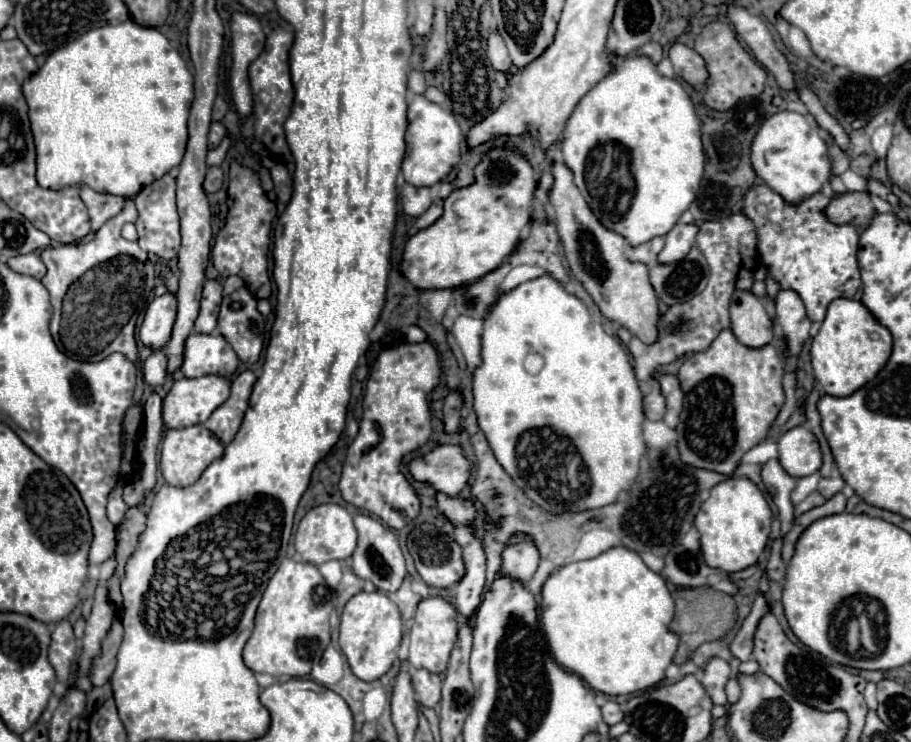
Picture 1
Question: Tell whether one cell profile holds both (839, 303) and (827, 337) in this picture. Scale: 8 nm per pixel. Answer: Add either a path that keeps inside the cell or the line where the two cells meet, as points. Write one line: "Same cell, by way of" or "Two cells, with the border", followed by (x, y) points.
Same cell, by way of (828, 328)

